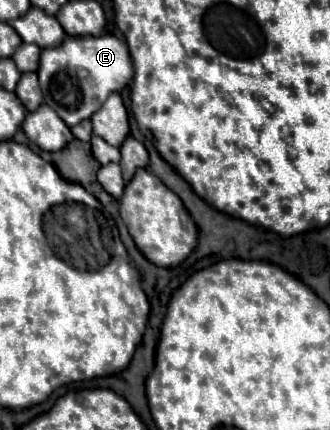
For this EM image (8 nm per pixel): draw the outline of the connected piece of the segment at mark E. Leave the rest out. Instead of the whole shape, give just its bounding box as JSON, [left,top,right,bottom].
[40,35,134,127]

